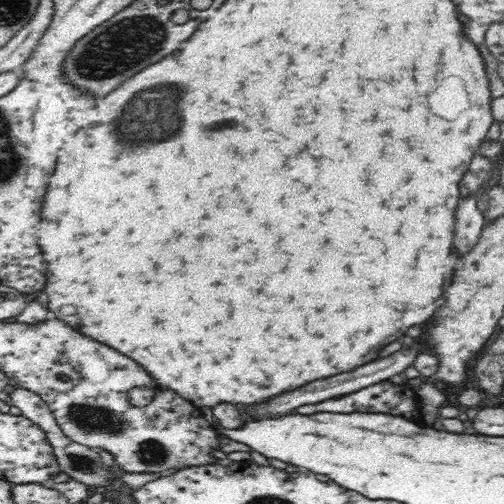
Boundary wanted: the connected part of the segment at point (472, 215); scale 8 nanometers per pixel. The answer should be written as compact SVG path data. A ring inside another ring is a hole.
M462 200L456 212L456 232L454 232L454 248L458 254L466 254L470 246L474 246L484 228L482 212L476 208L476 200Z

